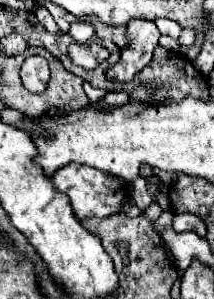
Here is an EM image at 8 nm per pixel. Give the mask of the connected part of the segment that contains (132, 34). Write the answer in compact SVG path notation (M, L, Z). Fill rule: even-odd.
M132 19L126 28L128 44L120 50L120 60L106 70L106 76L117 82L130 82L154 54L160 40L160 30L154 22Z

